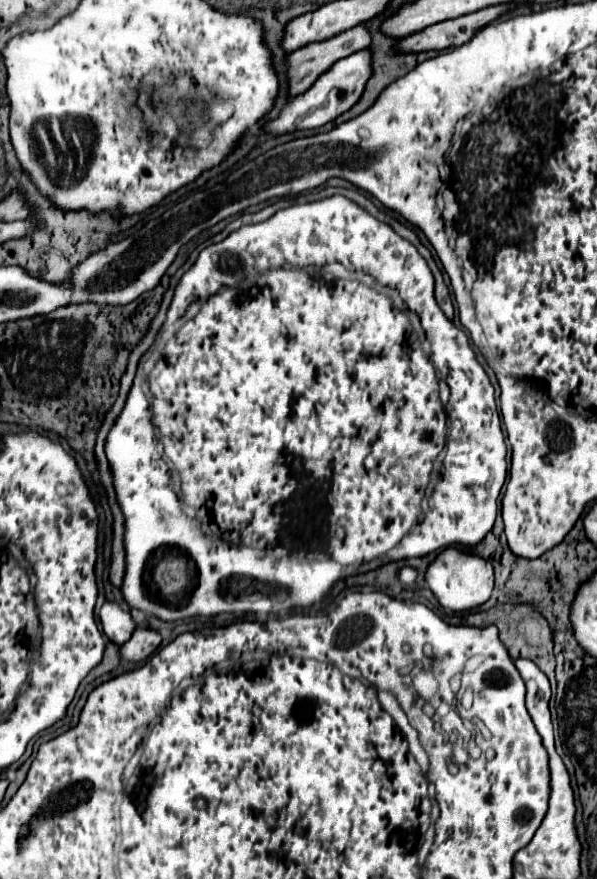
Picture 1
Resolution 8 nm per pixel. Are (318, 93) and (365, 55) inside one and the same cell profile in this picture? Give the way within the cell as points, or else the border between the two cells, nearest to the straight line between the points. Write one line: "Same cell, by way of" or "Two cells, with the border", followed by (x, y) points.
Same cell, by way of (341, 71)

